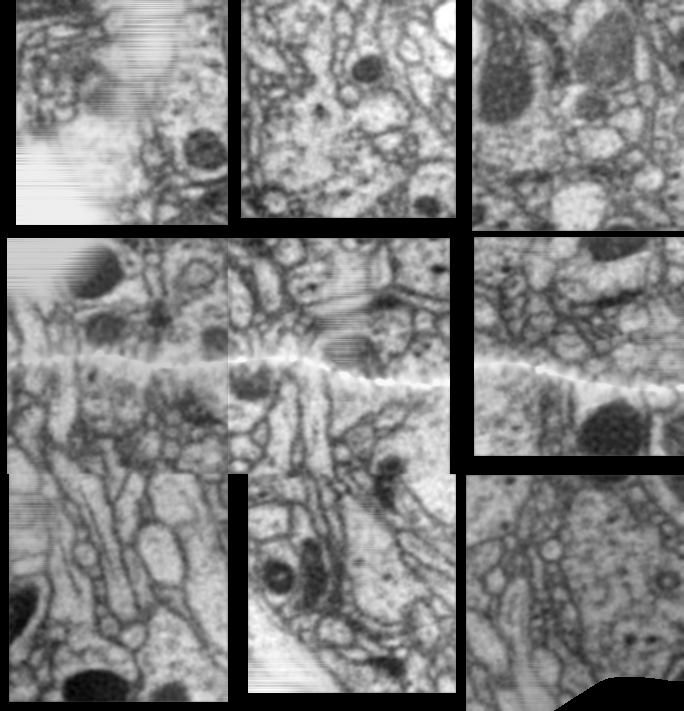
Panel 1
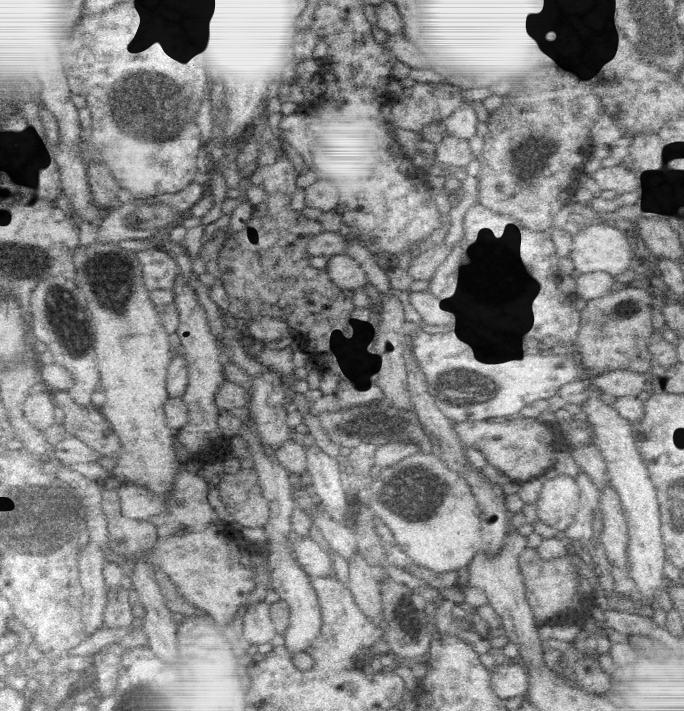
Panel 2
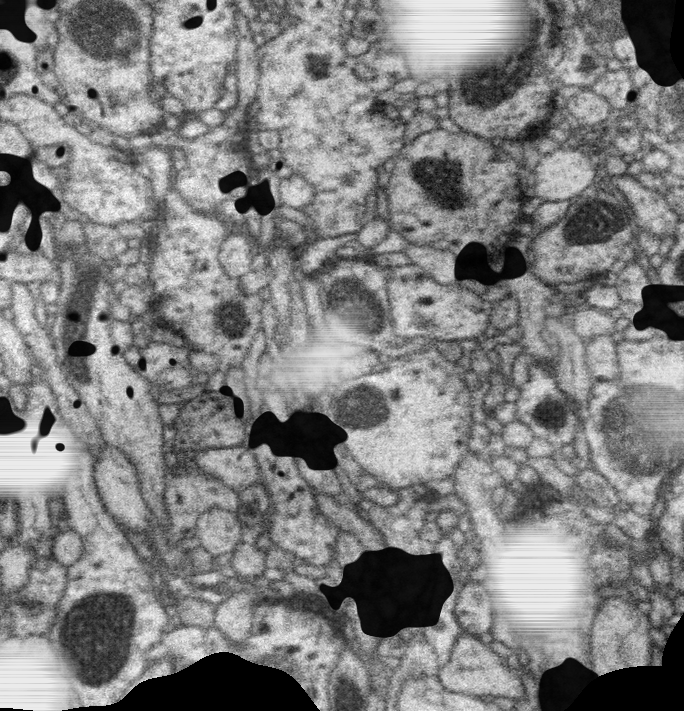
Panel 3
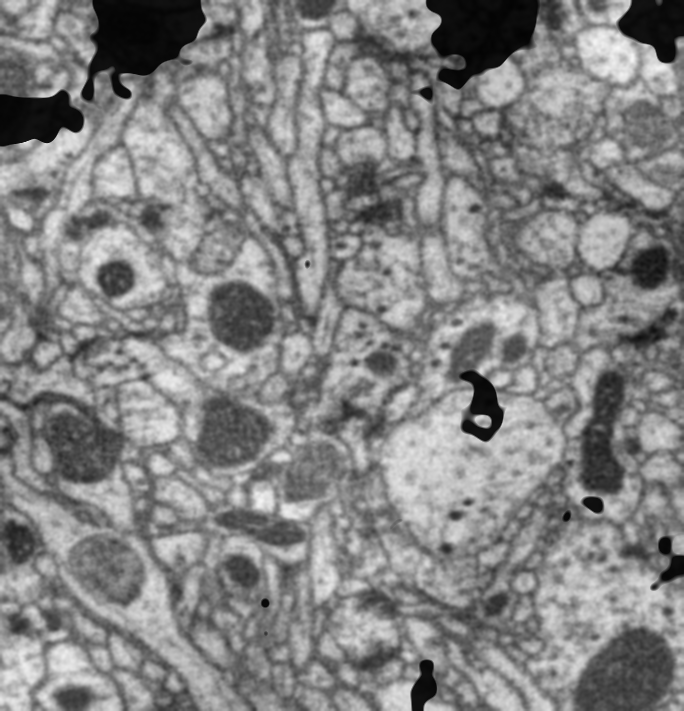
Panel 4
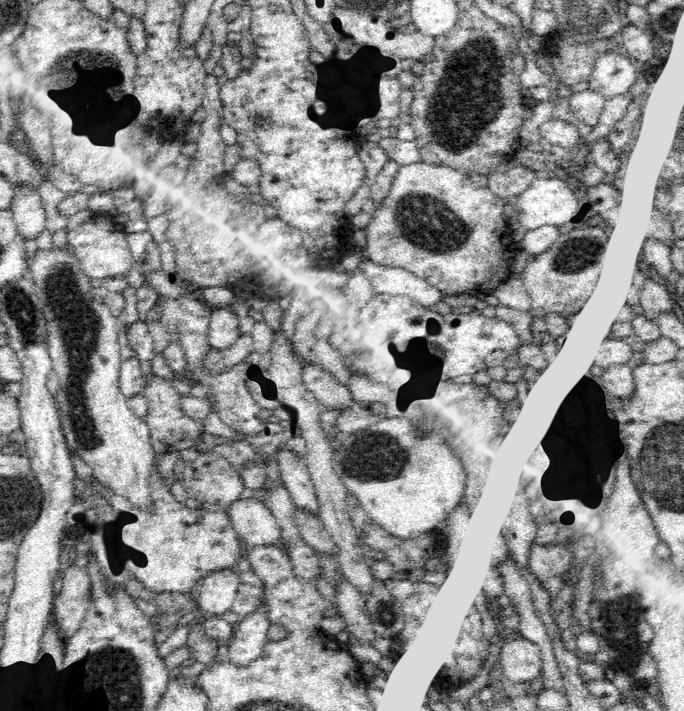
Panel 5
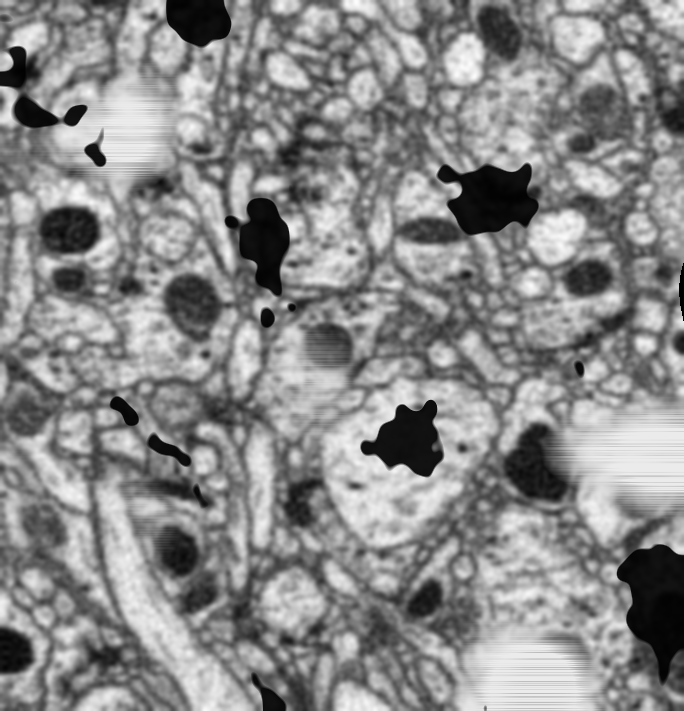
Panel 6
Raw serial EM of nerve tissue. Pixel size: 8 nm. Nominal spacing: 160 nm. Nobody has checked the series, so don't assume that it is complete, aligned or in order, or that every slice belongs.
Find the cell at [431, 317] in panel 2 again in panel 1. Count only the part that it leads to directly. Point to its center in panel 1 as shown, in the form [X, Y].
[479, 311]

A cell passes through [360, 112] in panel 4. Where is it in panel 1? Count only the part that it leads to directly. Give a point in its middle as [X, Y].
[271, 61]

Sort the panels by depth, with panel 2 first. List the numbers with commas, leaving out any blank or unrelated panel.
2, 5, 3, 1, 6, 4

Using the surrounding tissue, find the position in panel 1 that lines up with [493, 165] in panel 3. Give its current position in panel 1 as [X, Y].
[508, 209]

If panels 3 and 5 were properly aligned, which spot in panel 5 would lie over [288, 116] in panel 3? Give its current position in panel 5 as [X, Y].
[259, 156]

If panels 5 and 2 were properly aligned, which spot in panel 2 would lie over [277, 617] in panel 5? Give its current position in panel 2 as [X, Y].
[314, 646]

